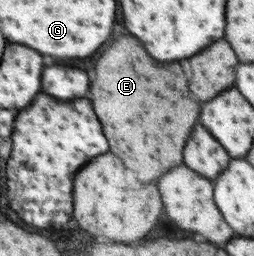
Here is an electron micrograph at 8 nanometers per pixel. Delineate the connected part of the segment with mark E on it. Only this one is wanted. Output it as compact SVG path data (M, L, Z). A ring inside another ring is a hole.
M123 36L119 38L97 62L97 78L93 80L93 104L97 106L97 114L105 126L105 134L111 142L111 150L125 160L125 164L135 170L141 178L141 182L151 182L161 178L161 174L181 162L181 150L185 140L189 138L189 132L199 116L199 106L191 98L187 90L187 78L177 62L159 62L135 36ZM149 144L155 144L157 150L149 154Z

